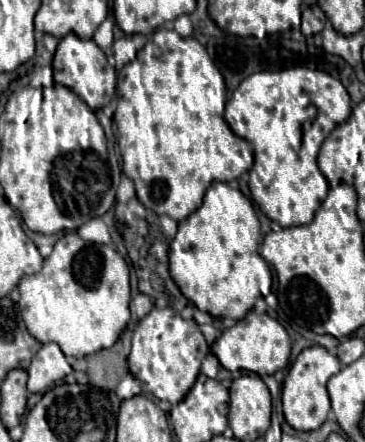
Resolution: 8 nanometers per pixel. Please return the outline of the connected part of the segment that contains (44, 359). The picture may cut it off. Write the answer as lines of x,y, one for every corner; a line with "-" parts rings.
45,343
33,357
33,363
29,367
29,381
27,389
31,393
43,393
47,391
55,381
63,379
71,373
71,365
67,363
63,351
57,343

